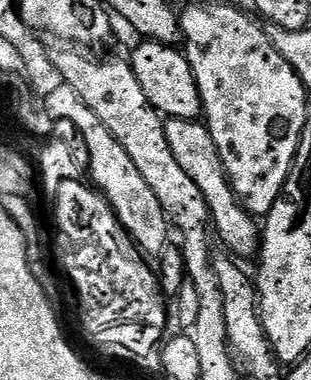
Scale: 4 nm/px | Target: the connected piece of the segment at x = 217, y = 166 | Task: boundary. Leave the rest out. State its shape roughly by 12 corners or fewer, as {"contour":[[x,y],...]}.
{"contour":[[165,122],[171,155],[203,191],[230,254],[258,248],[208,125]]}

